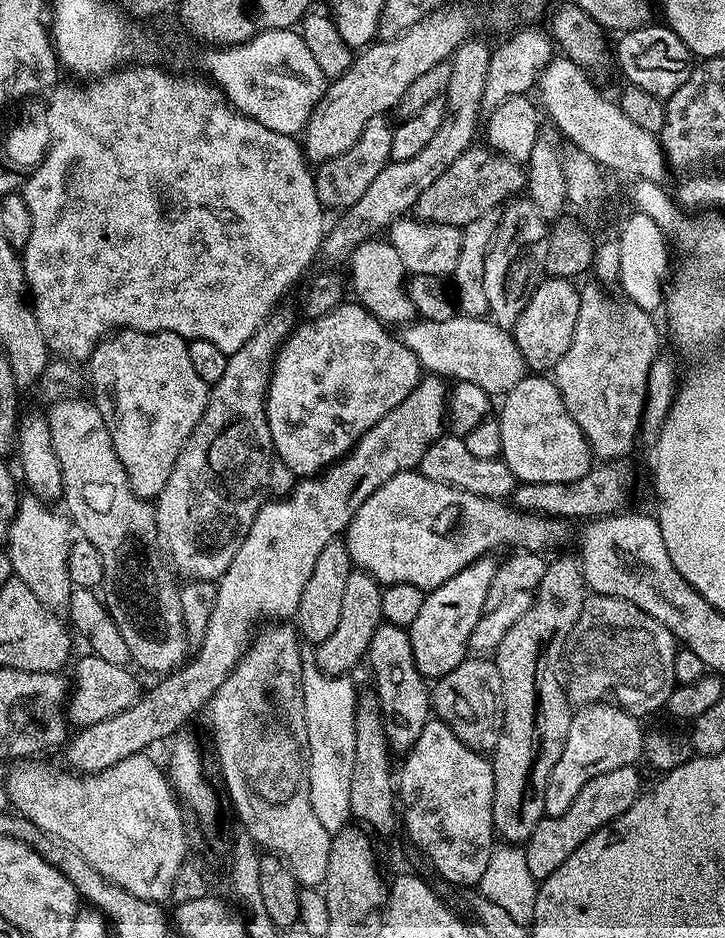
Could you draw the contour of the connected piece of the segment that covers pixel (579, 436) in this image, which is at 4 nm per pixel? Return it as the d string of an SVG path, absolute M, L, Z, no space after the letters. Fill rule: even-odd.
M529 374L507 392L502 403L498 408L502 430L500 455L519 479L532 484L569 484L594 467L592 446L568 413L555 379Z

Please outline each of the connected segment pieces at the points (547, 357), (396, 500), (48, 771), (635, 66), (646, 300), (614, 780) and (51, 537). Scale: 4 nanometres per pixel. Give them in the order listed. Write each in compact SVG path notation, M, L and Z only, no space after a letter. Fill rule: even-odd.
M563 276L544 278L544 281L533 287L526 310L518 318L514 329L516 345L529 365L555 365L556 361L570 350L570 338L574 334L574 326L578 322L578 306L580 305L580 288L571 279Z
M419 470L399 472L378 486L354 514L346 529L346 545L353 565L361 573L368 573L377 584L409 584L425 590L440 588L442 582L454 578L466 570L475 560L492 554L495 548L509 544L509 549L526 552L547 553L547 548L556 544L556 531L561 521L537 514L532 510L521 510L503 499L492 499L467 492L454 484L426 478Z
M137 754L135 756L122 758L101 772L89 771L87 774L84 774L86 776L75 776L72 772L59 772L58 769L51 768L50 765L43 764L43 762L38 759L40 758L20 758L13 763L16 765L9 770L8 778L6 778L9 805L11 805L19 815L24 816L30 822L34 822L34 826L38 826L42 829L47 836L62 838L62 842L74 846L74 850L78 850L78 854L82 854L82 858L86 858L86 862L90 862L90 866L94 866L94 870L98 870L98 874L105 876L110 883L117 884L119 887L128 891L130 895L137 896L138 898L146 898L149 901L155 902L167 901L172 894L174 874L178 872L178 866L182 866L186 862L184 847L187 846L188 840L184 837L185 813L178 803L176 793L172 790L165 769L161 767L161 765L159 768L159 766L148 757L148 754Z
M649 26L623 33L619 37L620 45L617 48L615 45L614 60L617 65L620 63L628 84L646 90L646 94L667 98L672 96L674 90L678 90L678 86L682 86L682 82L686 82L686 78L692 73L694 57L680 35L673 32L671 27L656 27Z
M636 210L619 225L618 241L621 252L618 276L624 287L621 288L623 295L642 306L642 310L655 313L661 307L666 277L670 272L670 244L664 231L658 226L658 222L654 222L654 218L650 218L650 214Z
M632 766L615 768L590 778L590 782L586 782L582 790L578 790L578 798L570 802L568 810L557 816L545 815L536 823L534 830L528 835L523 845L526 866L530 866L530 874L536 881L545 880L550 874L554 874L554 870L558 870L558 866L562 866L562 862L566 862L566 858L570 858L570 854L594 830L621 816L636 801L636 797L642 791L636 770Z
M32 498L17 507L15 521L8 532L6 553L13 575L29 586L44 606L62 616L69 611L74 589L69 572L69 552L80 535L69 517L60 517L45 508Z

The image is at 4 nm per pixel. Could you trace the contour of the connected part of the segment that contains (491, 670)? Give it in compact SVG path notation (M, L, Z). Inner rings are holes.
M466 658L450 674L439 677L430 688L430 708L461 743L473 751L488 754L495 749L502 727L502 678L488 658Z

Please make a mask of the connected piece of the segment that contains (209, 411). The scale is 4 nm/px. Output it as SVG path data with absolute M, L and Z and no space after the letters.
M288 308L285 312L273 310L258 330L254 330L246 346L229 355L222 378L211 385L208 405L198 426L194 426L190 438L182 446L174 462L174 470L170 470L170 478L166 478L166 486L154 501L158 545L168 555L169 562L182 575L188 576L184 578L189 581L219 581L234 562L234 554L238 554L256 513L260 511L261 497L252 495L267 485L268 467L274 459L268 425L268 388L277 357L297 324L294 309Z

